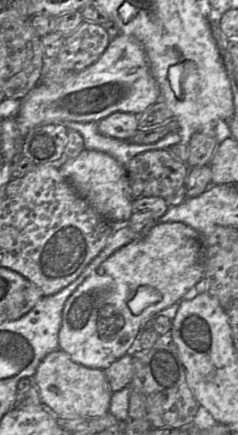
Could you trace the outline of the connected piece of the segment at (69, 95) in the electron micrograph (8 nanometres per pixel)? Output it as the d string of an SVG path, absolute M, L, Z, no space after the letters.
M119 34L111 39L102 55L91 66L72 73L61 83L38 83L21 100L16 122L22 137L36 126L61 124L64 122L98 122L114 112L139 115L160 100L159 87L151 74L148 60L142 45L134 37Z

